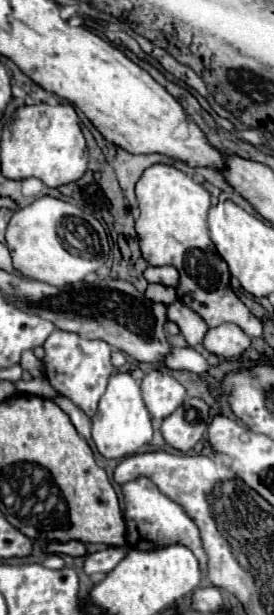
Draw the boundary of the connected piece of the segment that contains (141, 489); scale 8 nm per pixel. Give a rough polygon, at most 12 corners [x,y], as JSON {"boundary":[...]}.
{"boundary":[[147,478],[123,484],[129,548],[183,544],[207,572],[195,520]]}

